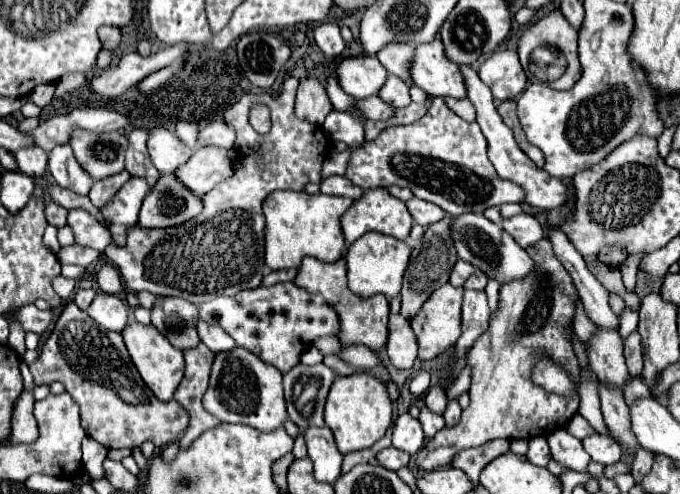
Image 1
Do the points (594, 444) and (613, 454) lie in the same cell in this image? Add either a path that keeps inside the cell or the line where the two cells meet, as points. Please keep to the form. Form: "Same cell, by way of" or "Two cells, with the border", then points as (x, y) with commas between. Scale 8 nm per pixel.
Same cell, by way of (602, 451)

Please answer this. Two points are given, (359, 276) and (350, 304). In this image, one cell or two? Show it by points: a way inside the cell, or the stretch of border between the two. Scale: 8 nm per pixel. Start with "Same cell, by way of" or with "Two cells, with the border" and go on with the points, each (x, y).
Two cells, with the border (344, 257), (347, 266), (347, 281), (350, 292), (353, 292), (355, 295), (360, 295), (361, 297), (372, 297), (377, 293), (382, 293), (388, 300)

